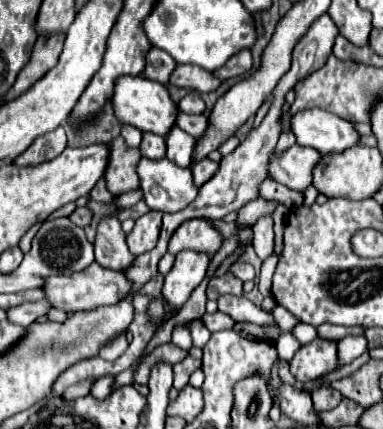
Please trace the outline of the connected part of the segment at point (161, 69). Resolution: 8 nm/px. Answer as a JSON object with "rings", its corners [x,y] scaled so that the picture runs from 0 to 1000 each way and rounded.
{"rings":[[[418,117],[418,126],[402,121],[402,145],[386,145],[386,154],[376,163],[376,182],[418,191],[418,196],[433,200],[439,182],[444,182],[444,172],[449,172],[449,163],[454,163],[460,149],[465,145],[439,121],[428,121],[428,117]]]}

